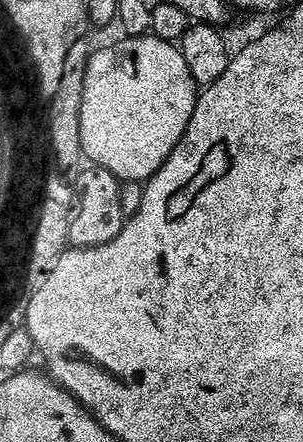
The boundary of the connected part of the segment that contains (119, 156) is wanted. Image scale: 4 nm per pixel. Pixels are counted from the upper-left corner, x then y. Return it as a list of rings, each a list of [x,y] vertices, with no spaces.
[[[154,36],[125,38],[106,50],[97,50],[86,68],[83,88],[83,112],[81,113],[80,153],[90,158],[93,166],[101,166],[122,183],[146,183],[163,168],[163,164],[175,152],[179,140],[191,124],[191,116],[197,107],[199,87],[187,68],[187,60],[174,43],[164,42]]]

